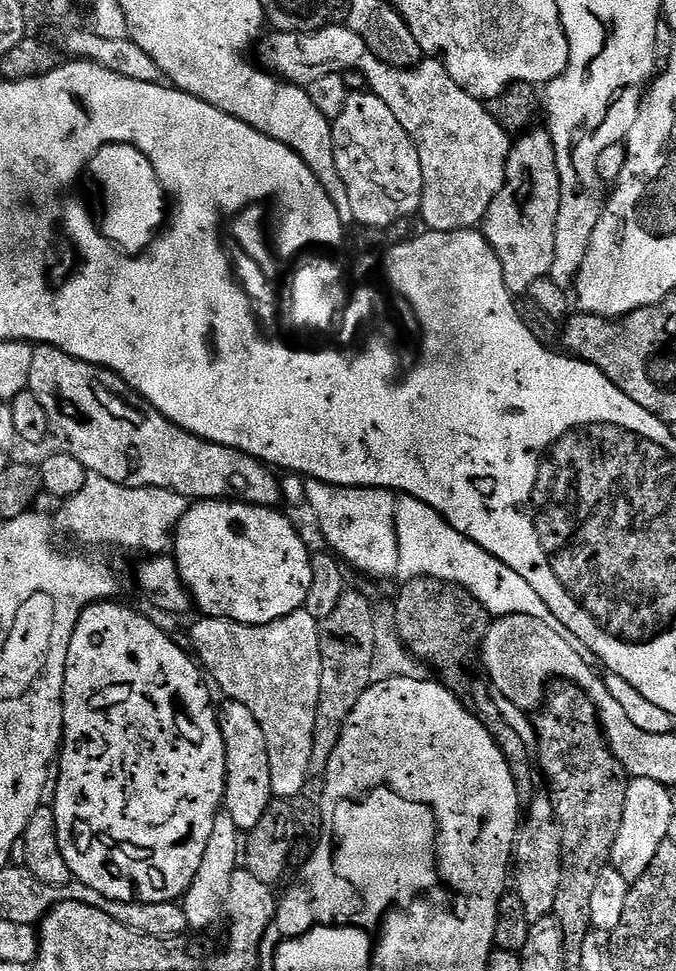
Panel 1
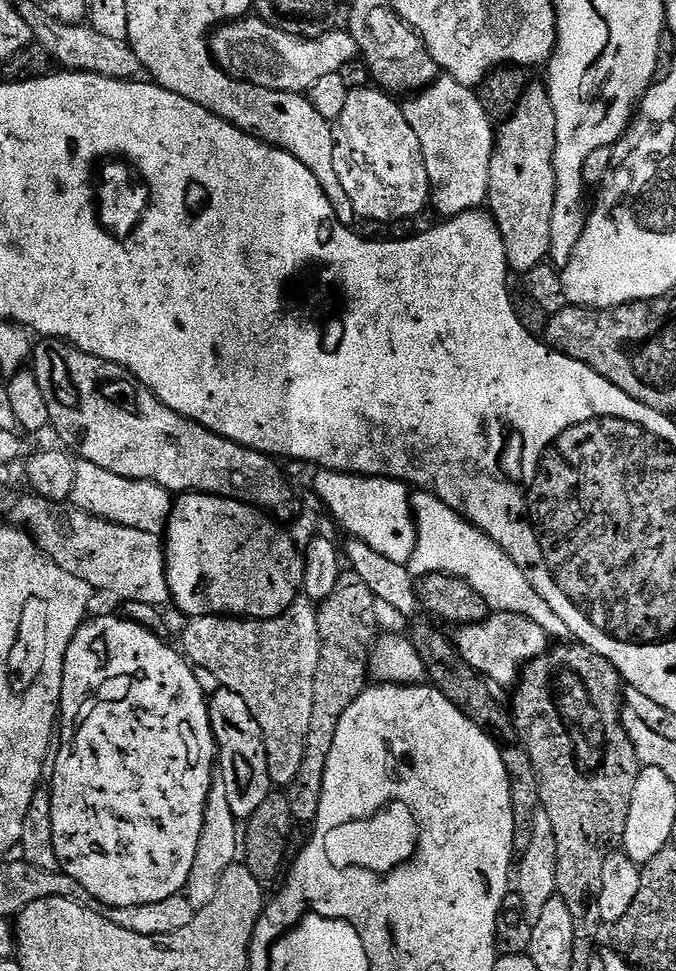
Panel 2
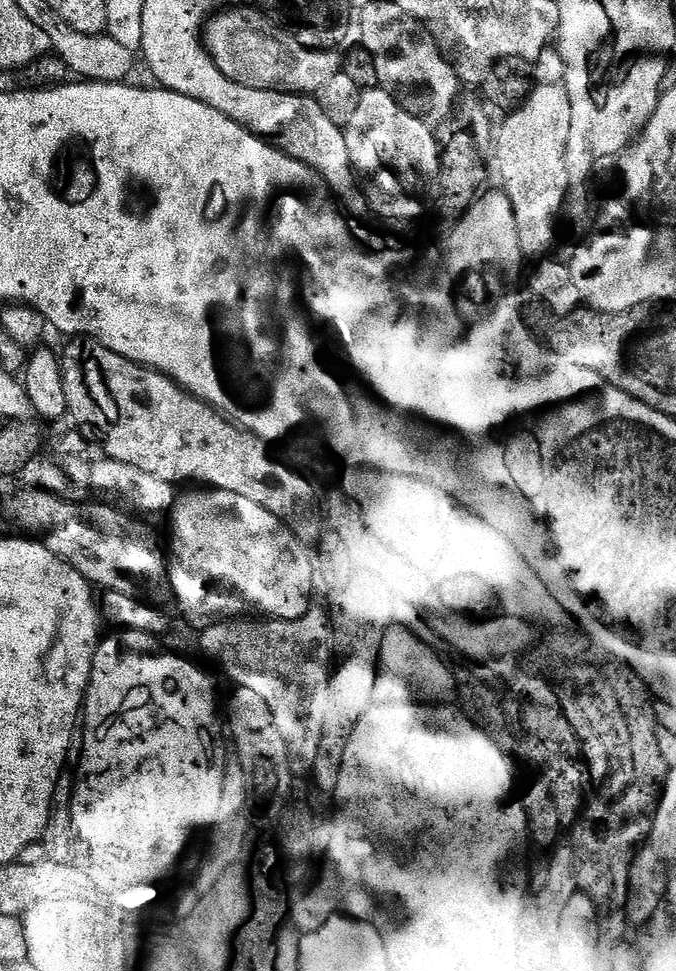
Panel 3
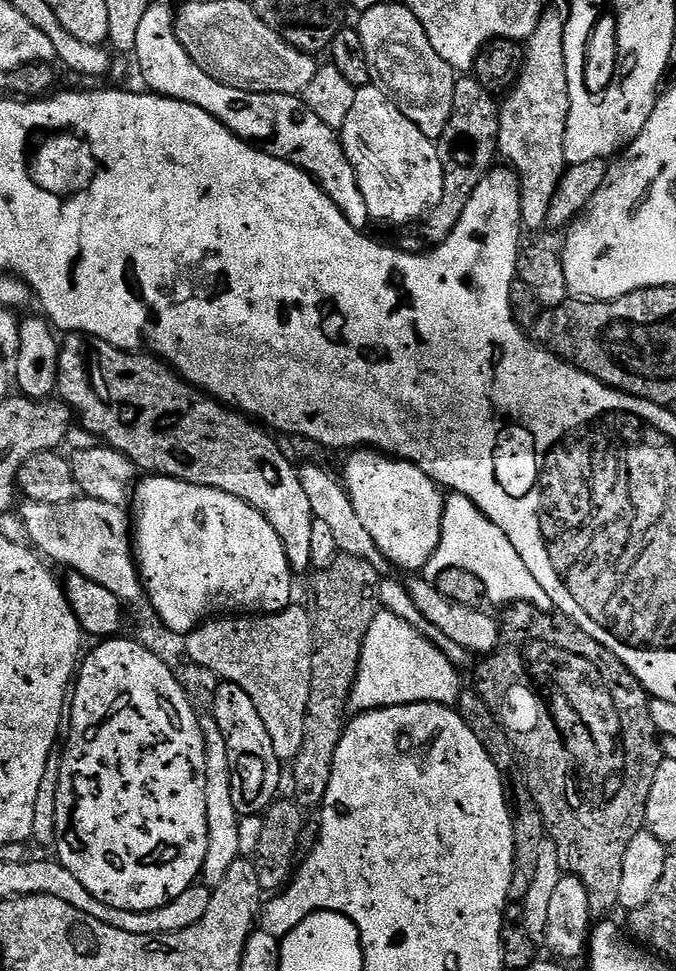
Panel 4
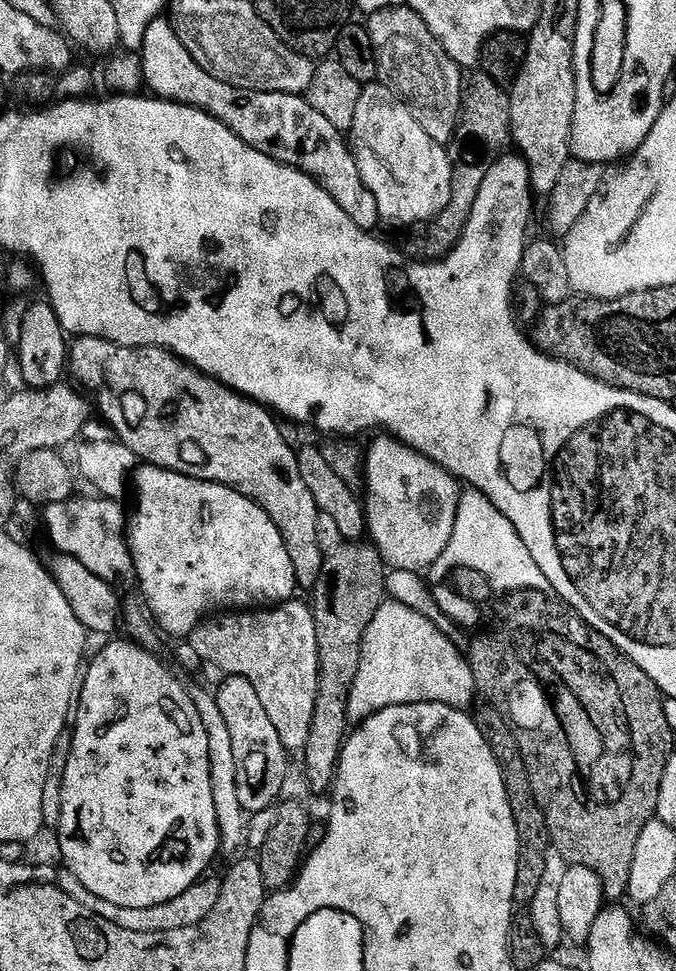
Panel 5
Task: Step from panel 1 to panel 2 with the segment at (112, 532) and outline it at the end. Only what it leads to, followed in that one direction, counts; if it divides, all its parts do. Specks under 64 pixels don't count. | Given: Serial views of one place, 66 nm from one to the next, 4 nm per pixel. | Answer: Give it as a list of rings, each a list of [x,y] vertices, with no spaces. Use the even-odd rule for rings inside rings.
[[[87,462],[79,465],[74,504],[76,508],[84,509],[92,516],[99,516],[124,527],[160,534],[168,527],[173,503],[173,493],[167,492],[165,488],[154,482],[122,478],[118,474],[110,474],[110,470],[102,470]]]

